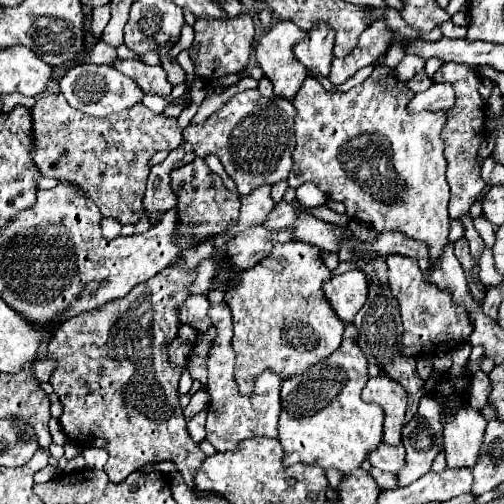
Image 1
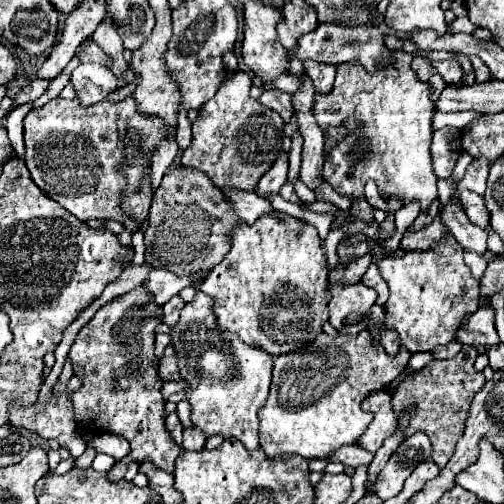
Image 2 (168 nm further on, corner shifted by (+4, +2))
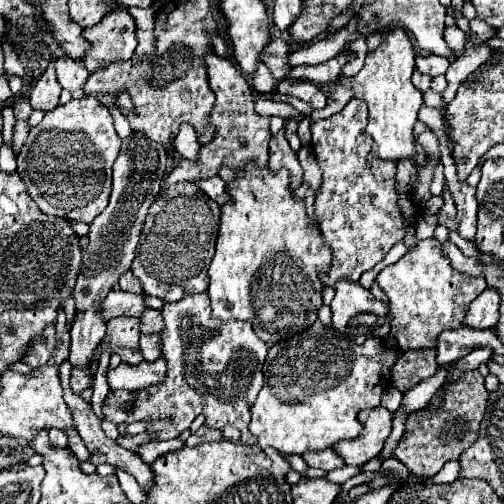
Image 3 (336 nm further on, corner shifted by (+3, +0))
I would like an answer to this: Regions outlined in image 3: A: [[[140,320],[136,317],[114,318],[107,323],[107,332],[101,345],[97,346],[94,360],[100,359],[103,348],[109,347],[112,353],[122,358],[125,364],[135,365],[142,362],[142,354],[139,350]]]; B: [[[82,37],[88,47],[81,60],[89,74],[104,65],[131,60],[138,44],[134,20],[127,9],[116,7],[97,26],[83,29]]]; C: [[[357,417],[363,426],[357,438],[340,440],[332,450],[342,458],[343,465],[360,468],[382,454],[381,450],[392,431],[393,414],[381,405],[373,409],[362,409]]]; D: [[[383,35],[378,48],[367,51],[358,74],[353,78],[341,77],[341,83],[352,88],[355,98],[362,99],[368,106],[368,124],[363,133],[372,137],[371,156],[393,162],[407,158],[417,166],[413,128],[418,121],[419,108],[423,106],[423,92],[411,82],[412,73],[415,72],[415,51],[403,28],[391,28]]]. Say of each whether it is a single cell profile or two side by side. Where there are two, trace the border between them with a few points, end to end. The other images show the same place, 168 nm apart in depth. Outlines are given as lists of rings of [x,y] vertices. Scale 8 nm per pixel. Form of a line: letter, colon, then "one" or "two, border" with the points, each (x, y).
A: one
B: one
C: one
D: one

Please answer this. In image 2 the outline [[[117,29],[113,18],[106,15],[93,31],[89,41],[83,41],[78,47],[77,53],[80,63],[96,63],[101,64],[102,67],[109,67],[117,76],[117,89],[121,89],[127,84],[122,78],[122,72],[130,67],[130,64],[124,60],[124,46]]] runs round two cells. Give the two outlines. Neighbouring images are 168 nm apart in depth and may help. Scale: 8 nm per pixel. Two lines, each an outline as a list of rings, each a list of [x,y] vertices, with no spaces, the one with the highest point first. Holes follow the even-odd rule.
[[[106,15],[106,17],[101,20],[101,23],[97,25],[97,29],[93,31],[93,35],[91,35],[90,39],[96,42],[97,45],[100,46],[101,51],[105,52],[105,55],[109,57],[111,65],[108,67],[113,71],[113,74],[117,76],[117,89],[121,89],[127,84],[122,78],[122,72],[130,67],[130,64],[124,60],[124,46],[117,29],[113,18],[110,17],[110,15]]]
[[[92,39],[83,41],[82,45],[78,47],[77,51],[80,63],[96,63],[101,64],[102,67],[111,65],[109,57],[105,52],[101,51],[100,46],[97,45]]]

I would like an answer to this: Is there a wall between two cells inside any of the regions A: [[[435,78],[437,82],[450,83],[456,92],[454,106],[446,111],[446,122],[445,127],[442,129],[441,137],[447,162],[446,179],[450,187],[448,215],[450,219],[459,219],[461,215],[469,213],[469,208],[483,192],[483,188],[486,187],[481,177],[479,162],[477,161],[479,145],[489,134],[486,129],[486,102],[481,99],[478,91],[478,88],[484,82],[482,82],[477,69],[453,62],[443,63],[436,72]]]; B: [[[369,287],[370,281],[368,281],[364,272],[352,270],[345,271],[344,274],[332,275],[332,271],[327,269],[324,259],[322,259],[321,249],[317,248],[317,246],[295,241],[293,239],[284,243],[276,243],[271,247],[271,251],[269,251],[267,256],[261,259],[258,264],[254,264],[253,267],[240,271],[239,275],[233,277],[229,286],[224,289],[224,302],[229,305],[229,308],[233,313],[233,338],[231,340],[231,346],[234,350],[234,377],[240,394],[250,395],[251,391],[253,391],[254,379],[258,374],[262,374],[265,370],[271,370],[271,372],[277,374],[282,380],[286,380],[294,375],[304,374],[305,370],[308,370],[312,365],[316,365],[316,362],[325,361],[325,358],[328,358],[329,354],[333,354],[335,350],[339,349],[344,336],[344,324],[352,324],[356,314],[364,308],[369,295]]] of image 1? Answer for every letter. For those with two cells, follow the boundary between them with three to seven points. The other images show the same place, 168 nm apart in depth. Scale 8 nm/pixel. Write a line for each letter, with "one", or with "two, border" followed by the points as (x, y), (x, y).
A: one
B: two, border (332, 275), (321, 286), (322, 294), (334, 313), (344, 323)

